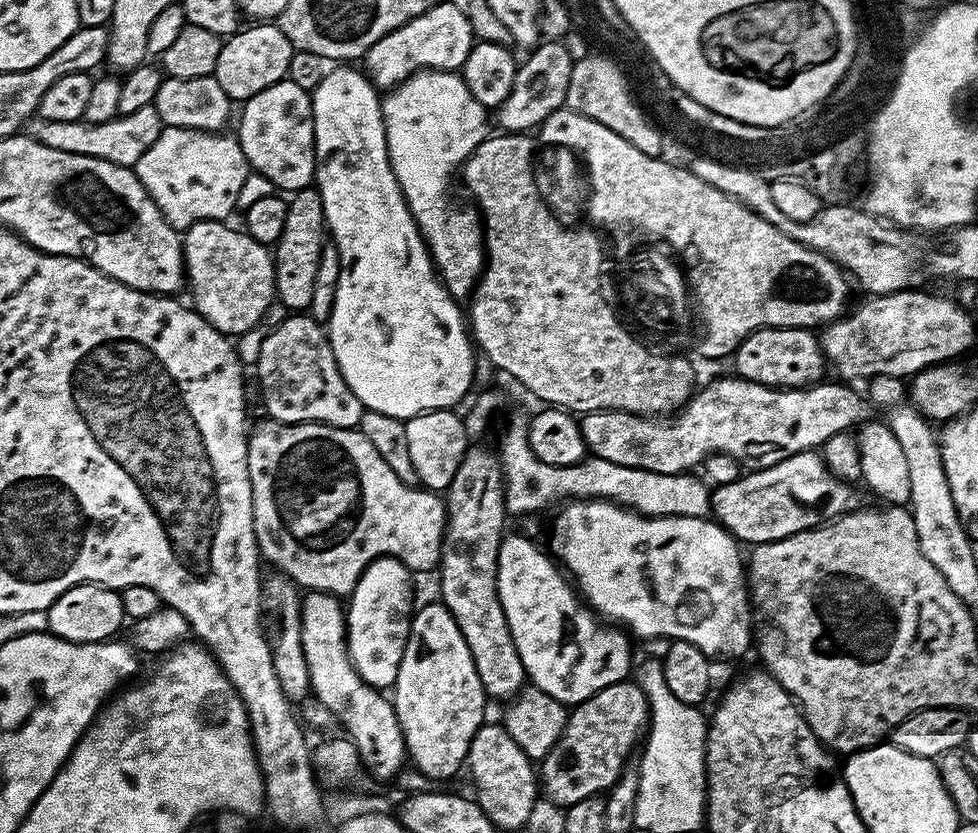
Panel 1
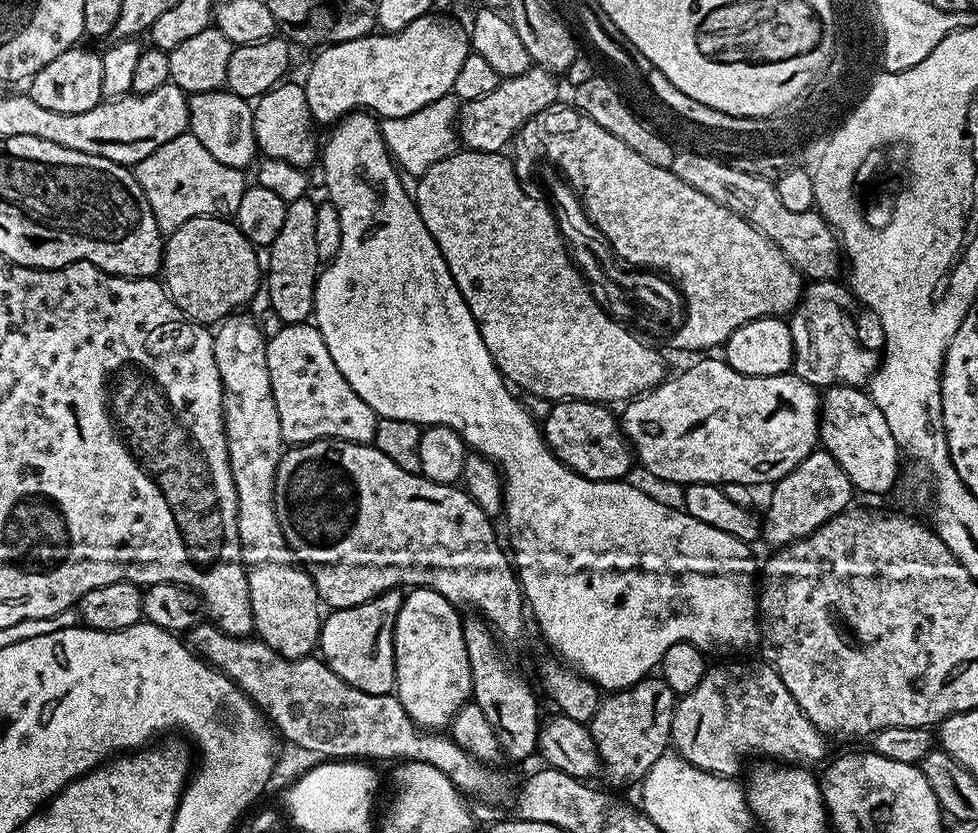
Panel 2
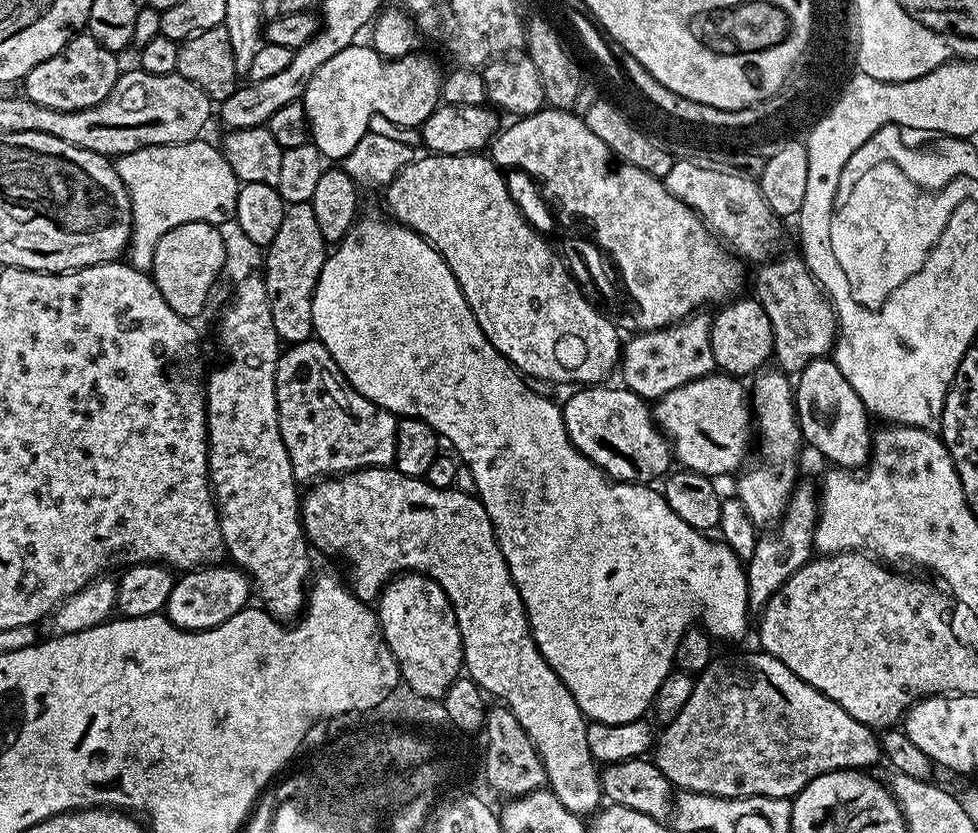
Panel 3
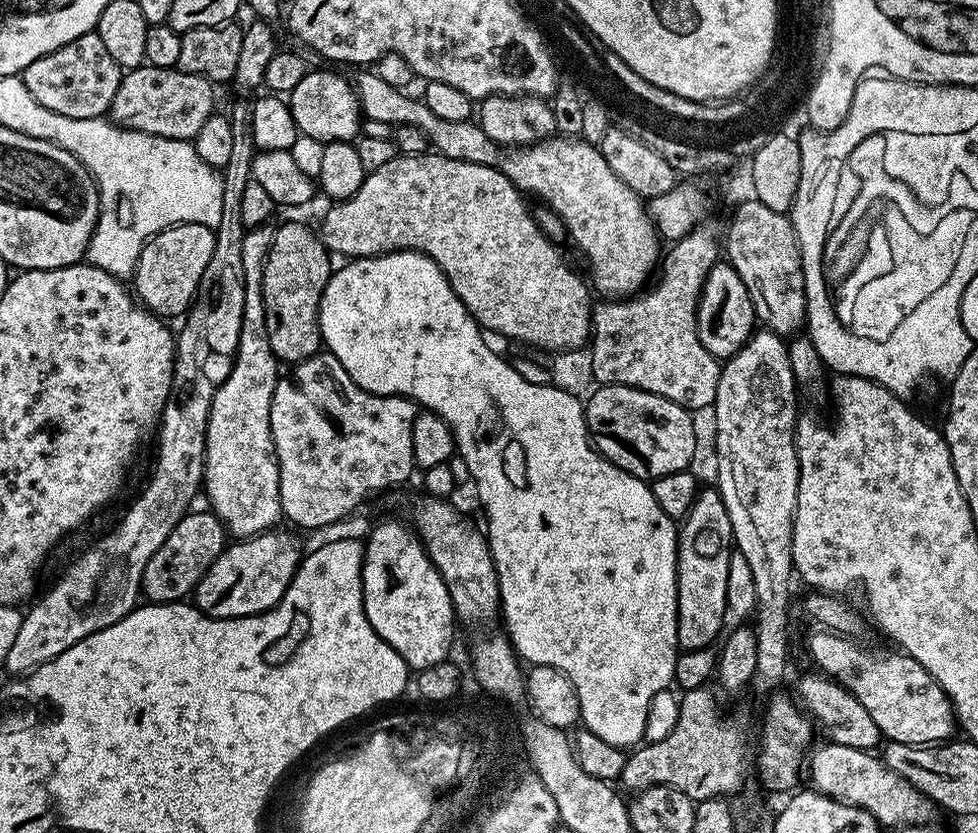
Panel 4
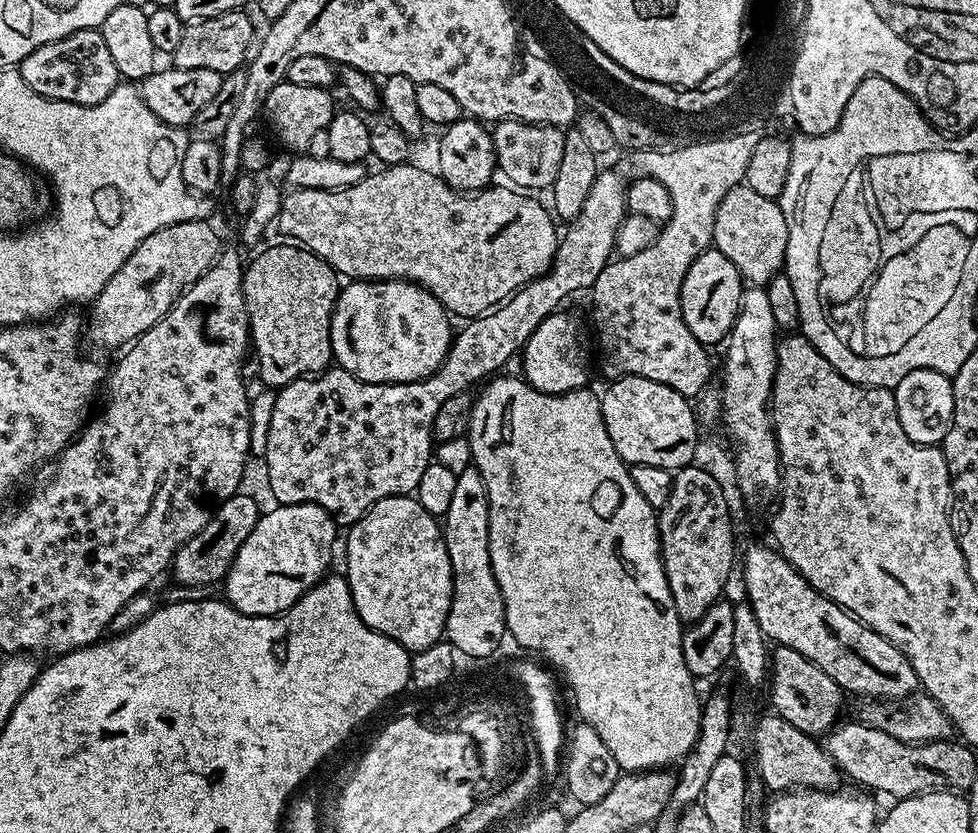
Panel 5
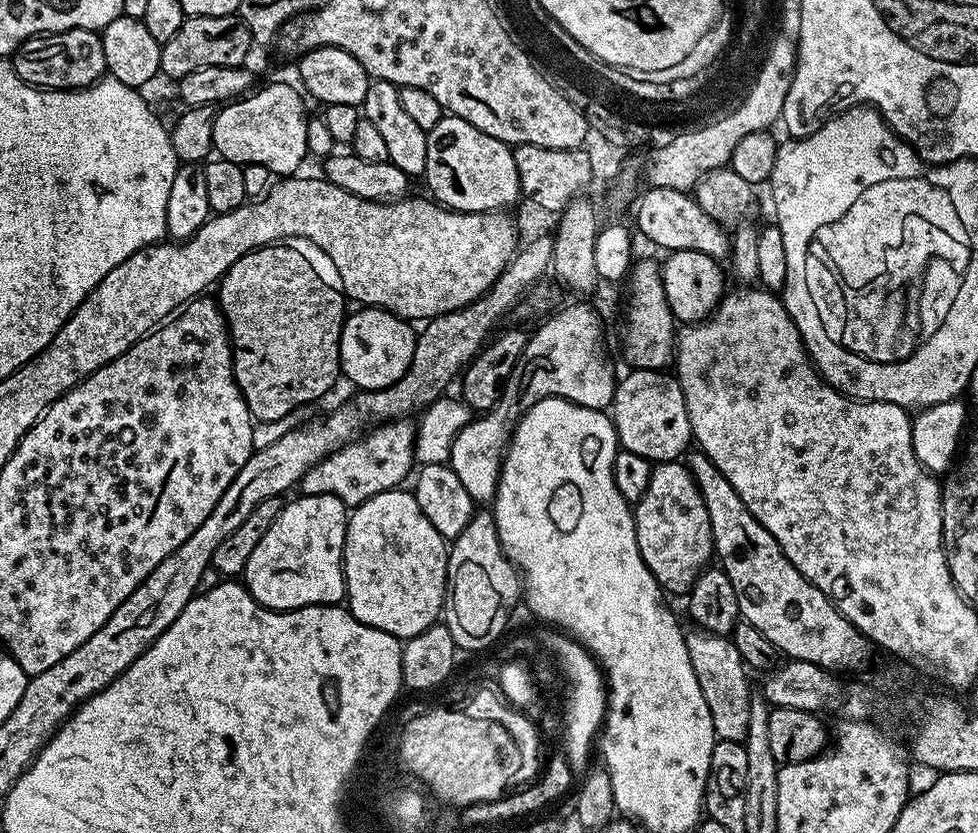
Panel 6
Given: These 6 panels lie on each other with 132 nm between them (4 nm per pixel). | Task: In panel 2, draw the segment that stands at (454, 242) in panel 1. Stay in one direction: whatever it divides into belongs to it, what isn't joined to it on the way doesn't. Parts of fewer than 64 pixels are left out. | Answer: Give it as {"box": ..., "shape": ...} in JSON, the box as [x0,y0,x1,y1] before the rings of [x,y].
{"box":[380,95,460,178],"shape":[[[446,95],[428,106],[410,114],[406,117],[382,118],[380,132],[383,134],[384,142],[388,151],[392,154],[395,163],[401,168],[403,173],[407,172],[412,178],[419,178],[436,162],[442,158],[452,155],[458,146],[457,122],[459,117],[460,104],[453,95]]]}

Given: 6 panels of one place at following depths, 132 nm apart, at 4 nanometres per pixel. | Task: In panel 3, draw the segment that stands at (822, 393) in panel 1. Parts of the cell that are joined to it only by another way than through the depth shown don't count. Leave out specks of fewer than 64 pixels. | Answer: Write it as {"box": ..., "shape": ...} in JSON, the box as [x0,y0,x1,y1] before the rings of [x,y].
{"box":[653,372,752,478],"shape":[[[713,372],[657,399],[653,417],[661,431],[674,443],[675,459],[683,469],[719,478],[736,469],[739,471],[745,465],[748,442],[752,440],[752,409],[747,389],[741,384],[743,383],[737,377]]]}

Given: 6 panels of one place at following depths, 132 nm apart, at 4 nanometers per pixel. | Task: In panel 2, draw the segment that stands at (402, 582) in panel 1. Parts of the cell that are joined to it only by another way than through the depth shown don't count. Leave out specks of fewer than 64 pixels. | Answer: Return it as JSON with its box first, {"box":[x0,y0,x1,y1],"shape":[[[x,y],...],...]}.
{"box":[318,590,404,695],"shape":[[[400,590],[383,592],[358,606],[337,608],[323,617],[318,652],[338,678],[366,694],[386,695],[395,689],[394,628],[404,598]]]}

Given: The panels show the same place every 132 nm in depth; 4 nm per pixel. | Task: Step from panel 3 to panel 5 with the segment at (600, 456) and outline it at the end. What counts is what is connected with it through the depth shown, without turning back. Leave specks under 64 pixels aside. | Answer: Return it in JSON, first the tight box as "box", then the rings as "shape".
{"box":[600,376,698,470],"shape":[[[622,376],[607,386],[600,396],[600,413],[606,434],[610,434],[610,442],[614,442],[614,450],[618,450],[625,464],[679,470],[693,463],[698,416],[693,405],[692,408],[688,405],[691,404],[689,397],[661,382],[638,376]]]}

